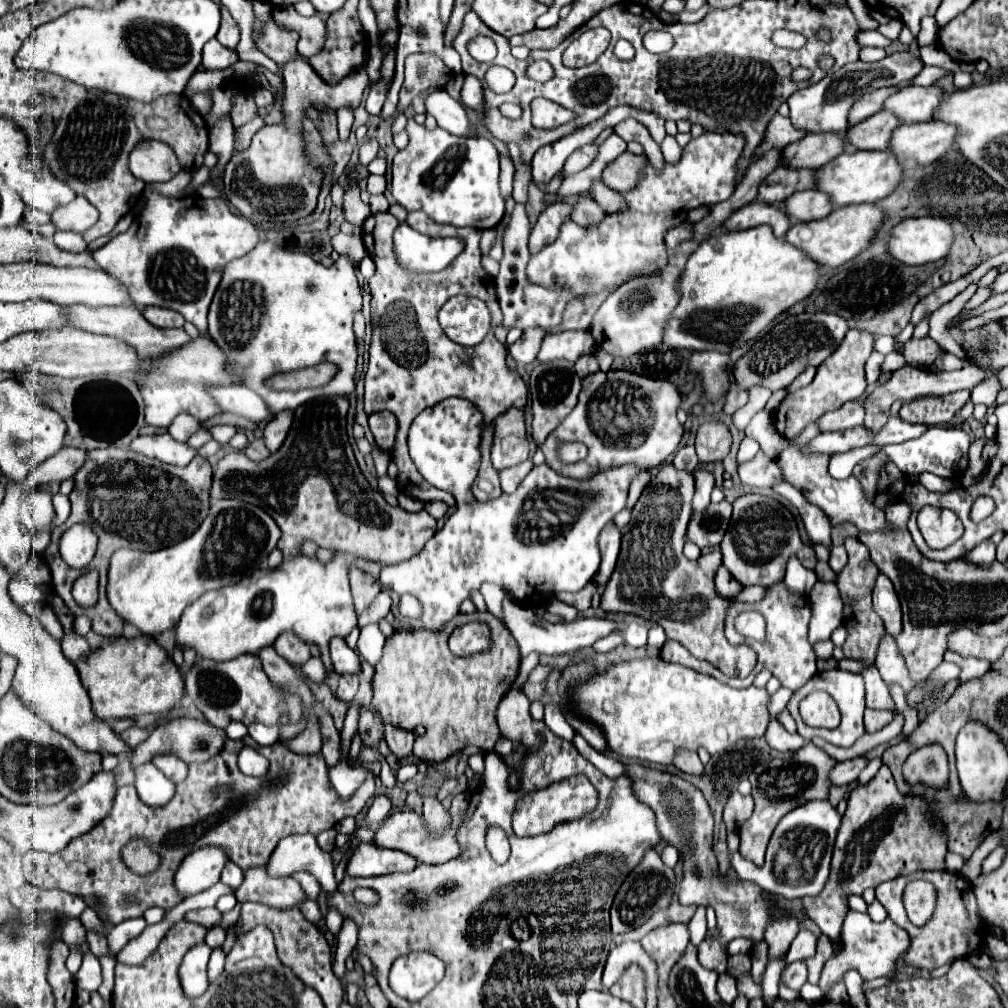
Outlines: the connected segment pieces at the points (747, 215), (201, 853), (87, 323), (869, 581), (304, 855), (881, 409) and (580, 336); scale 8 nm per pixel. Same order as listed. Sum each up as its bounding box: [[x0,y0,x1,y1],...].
[[722,202,792,238],[176,846,228,896],[62,304,190,358],[836,538,882,662],[266,834,338,894],[864,366,986,430],[538,330,596,362]]

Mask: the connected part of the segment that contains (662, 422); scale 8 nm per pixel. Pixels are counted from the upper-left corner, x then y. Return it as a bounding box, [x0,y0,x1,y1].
[540,370,684,480]

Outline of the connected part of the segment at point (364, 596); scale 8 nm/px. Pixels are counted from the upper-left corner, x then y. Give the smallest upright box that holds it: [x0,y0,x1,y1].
[350,566,382,614]

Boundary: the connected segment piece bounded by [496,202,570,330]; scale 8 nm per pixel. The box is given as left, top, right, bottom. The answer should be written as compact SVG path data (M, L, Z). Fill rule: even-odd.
M516 202L512 214L510 214L510 226L506 230L504 238L504 258L500 262L500 272L496 276L496 294L502 306L506 328L530 328L530 326L542 326L550 330L552 326L558 326L562 320L562 312L568 304L568 292L550 292L546 288L538 288L536 284L530 284L526 280L526 264L530 260L528 254L528 234L530 234L530 222L526 216L524 204Z

